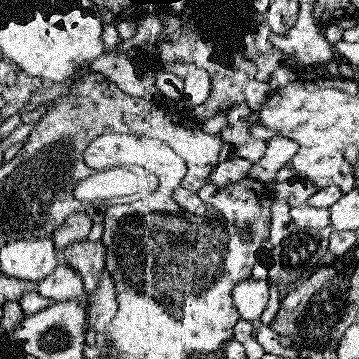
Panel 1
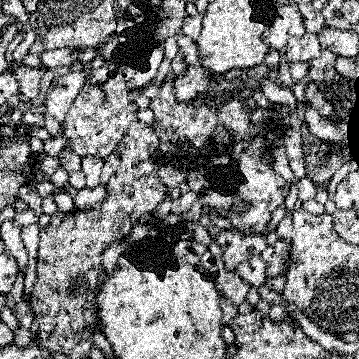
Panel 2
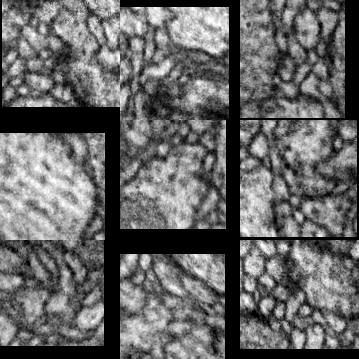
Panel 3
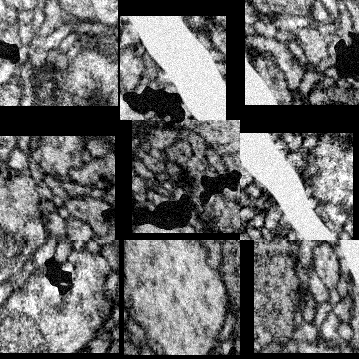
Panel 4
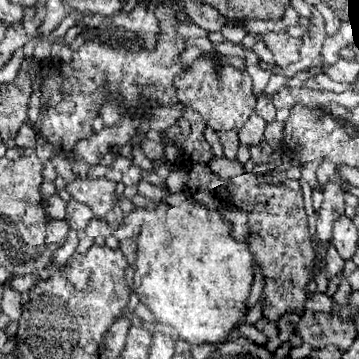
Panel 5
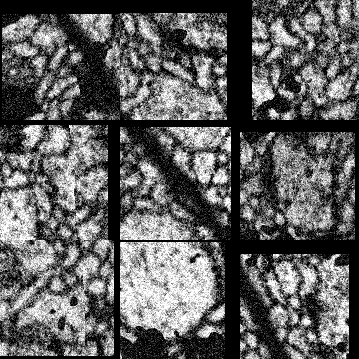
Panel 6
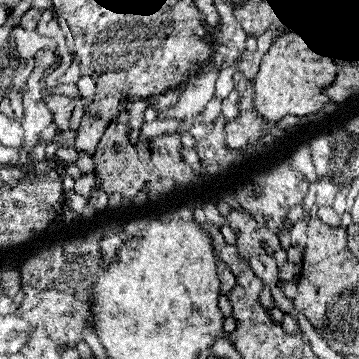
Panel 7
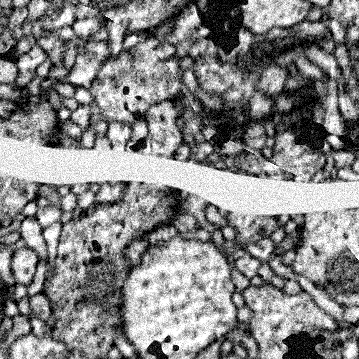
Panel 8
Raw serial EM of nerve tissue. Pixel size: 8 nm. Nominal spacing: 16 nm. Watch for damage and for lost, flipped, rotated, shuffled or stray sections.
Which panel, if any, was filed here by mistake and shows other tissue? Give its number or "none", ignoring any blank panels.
1

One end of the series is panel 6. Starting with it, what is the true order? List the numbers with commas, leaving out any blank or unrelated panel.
6, 8, 7, 2, 3, 4, 5

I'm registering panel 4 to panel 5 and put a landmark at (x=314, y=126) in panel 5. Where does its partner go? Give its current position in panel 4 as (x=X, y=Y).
(x=338, y=156)

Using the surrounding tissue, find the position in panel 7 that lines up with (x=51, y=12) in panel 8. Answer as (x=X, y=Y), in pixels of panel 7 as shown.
(x=57, y=66)

